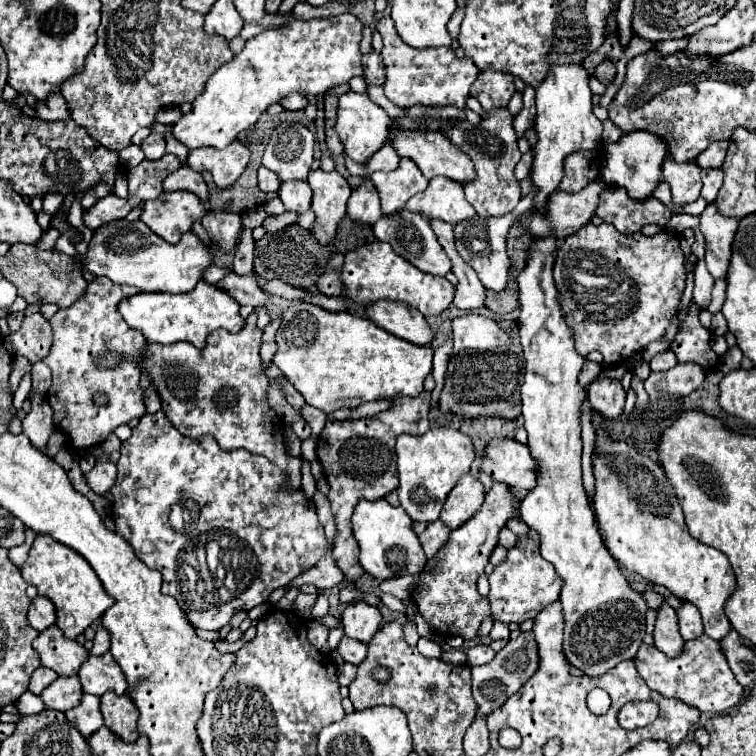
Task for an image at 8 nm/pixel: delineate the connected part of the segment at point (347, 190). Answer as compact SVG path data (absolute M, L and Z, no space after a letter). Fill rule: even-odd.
M315 169L309 173L307 181L313 189L311 211L315 213L315 223L311 227L311 233L313 237L317 237L321 245L327 245L335 239L337 227L345 217L345 207L351 195L351 187L347 179L337 171L325 173L321 169Z

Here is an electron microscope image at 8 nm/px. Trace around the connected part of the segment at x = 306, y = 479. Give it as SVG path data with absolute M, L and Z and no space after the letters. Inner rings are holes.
M303 461L303 491L305 491L305 495L311 499L313 495L315 495L315 479L313 479L313 475L311 475L311 469L309 469L309 463L305 463Z

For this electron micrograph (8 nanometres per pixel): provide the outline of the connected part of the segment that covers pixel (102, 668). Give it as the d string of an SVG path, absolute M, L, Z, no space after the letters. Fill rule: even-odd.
M109 651L99 657L89 657L79 669L79 679L87 693L99 697L105 691L115 691L117 695L121 695L123 691L127 693L127 689L123 689L127 685L125 675L121 673L121 667L113 661L113 655Z

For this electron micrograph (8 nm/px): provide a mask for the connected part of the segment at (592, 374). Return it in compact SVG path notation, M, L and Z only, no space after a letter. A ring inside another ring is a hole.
M585 359L583 369L581 369L581 373L579 373L579 383L581 383L583 387L589 385L589 383L599 375L599 371L601 371L601 365L599 365L599 363L593 363L593 361Z

